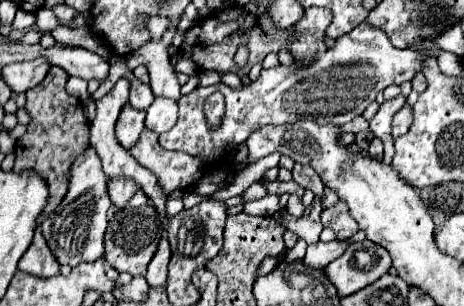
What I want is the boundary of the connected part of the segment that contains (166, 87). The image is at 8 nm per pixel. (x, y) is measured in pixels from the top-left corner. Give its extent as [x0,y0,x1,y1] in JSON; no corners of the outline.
[125,28,181,100]

